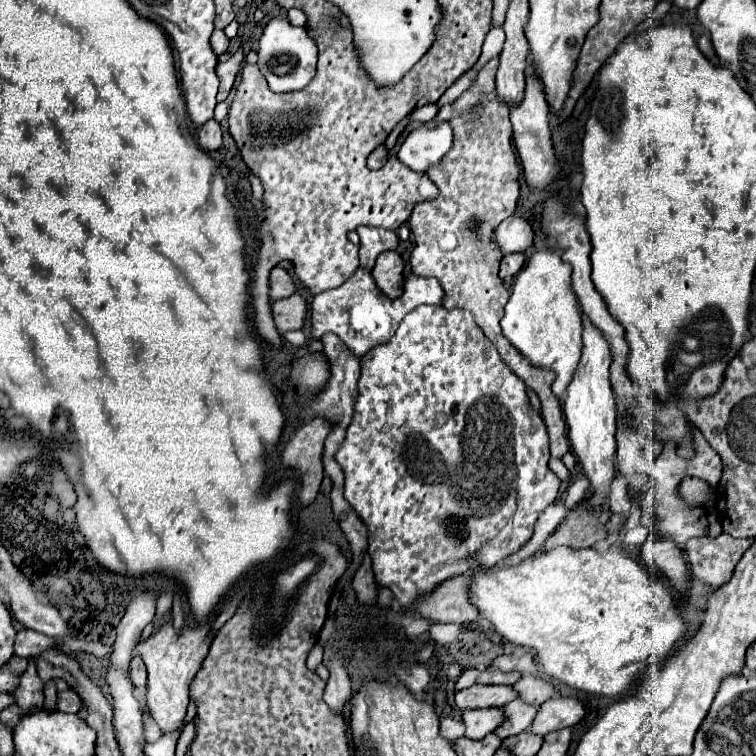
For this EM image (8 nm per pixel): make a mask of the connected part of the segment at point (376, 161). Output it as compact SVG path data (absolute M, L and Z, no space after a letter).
M381 143L371 155L369 155L369 159L367 159L367 165L371 167L371 170L377 170L379 167L383 167L385 165L385 161L387 161L387 147L385 147L385 143Z

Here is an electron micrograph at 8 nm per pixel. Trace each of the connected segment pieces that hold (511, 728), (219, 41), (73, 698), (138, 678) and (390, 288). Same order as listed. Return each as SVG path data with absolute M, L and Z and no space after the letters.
M521 697L515 699L515 701L511 701L511 703L507 703L507 705L505 705L505 721L495 729L495 733L497 733L501 739L523 733L523 731L531 725L531 721L535 719L537 711L539 711L539 709L537 709L535 705L523 701Z
M215 29L213 35L211 35L211 45L213 45L217 55L223 55L227 51L227 47L229 47L229 39L221 29Z
M67 689L67 691L59 693L59 703L57 703L59 711L63 711L63 713L77 713L79 705L81 705L81 697L75 691Z
M133 657L133 659L131 659L131 669L129 669L129 673L131 673L133 685L135 685L137 689L145 689L145 685L147 685L147 669L145 669L141 657Z
M383 251L377 257L377 263L371 275L375 277L375 283L381 287L385 295L389 295L391 299L399 299L403 293L403 281L405 281L403 269L405 269L405 261L397 251Z

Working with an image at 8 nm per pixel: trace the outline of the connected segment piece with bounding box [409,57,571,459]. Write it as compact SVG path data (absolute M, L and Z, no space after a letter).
M497 57L491 59L477 75L477 81L471 85L469 91L465 91L457 101L453 101L451 105L441 107L441 111L437 113L435 121L445 121L449 119L453 129L455 129L455 141L453 141L453 149L451 153L447 153L447 157L441 161L441 165L433 167L427 171L429 179L435 181L435 185L439 187L439 197L435 201L425 201L419 203L413 209L413 215L409 219L409 227L415 235L415 249L411 253L411 269L415 275L419 277L435 277L445 295L443 295L443 307L461 307L461 309L469 309L475 315L477 325L483 329L483 333L487 335L487 339L497 347L501 359L509 365L509 369L513 373L517 373L527 387L535 389L539 399L541 399L541 415L545 419L549 437L551 437L551 457L561 459L571 447L569 447L569 439L567 439L567 429L565 429L565 419L563 419L563 411L561 411L561 403L559 399L551 393L551 381L547 379L547 375L553 375L549 369L537 369L533 367L501 333L499 321L503 317L503 307L509 299L509 291L503 285L503 279L499 279L499 265L503 259L503 253L497 245L495 239L495 229L497 225L507 219L509 215L515 213L517 209L517 199L519 199L519 163L515 159L513 147L511 147L511 121L509 121L509 111L507 107L495 97L495 69L497 69Z

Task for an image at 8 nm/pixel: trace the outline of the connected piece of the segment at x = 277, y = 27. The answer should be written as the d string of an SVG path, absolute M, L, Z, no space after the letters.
M271 19L267 23L259 39L259 67L271 91L287 93L305 89L311 83L311 77L315 77L315 65L317 65L317 45L303 27L293 27L287 19Z

